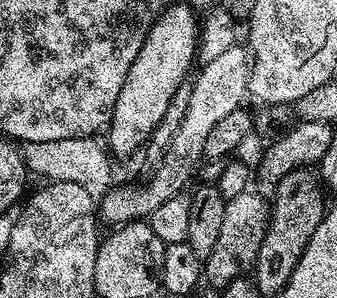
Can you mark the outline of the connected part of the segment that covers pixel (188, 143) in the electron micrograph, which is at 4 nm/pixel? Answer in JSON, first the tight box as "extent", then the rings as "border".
{"extent":[169,45,250,171],"border":[[[234,45],[223,54],[210,62],[209,65],[200,68],[199,75],[191,85],[191,99],[187,105],[187,113],[185,119],[177,131],[177,137],[169,139],[169,147],[175,147],[175,153],[171,153],[175,157],[175,165],[181,165],[181,171],[185,169],[194,170],[198,165],[197,161],[202,160],[203,143],[213,125],[224,119],[225,116],[242,106],[243,97],[247,95],[248,75],[250,73],[250,56],[242,46]]]}

